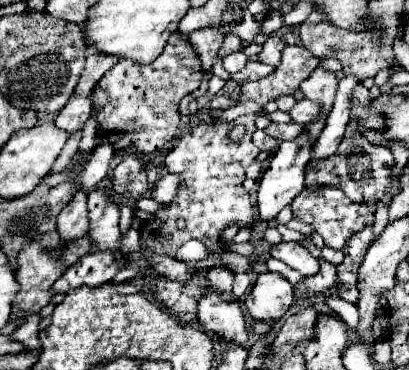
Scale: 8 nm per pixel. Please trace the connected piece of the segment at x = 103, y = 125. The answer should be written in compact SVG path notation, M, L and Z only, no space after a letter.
M171 36L163 54L151 64L141 66L133 60L119 60L101 80L99 86L109 94L109 104L97 112L99 132L135 132L135 150L141 154L157 152L169 142L181 122L179 102L185 94L199 88L203 68L197 52L187 40Z

